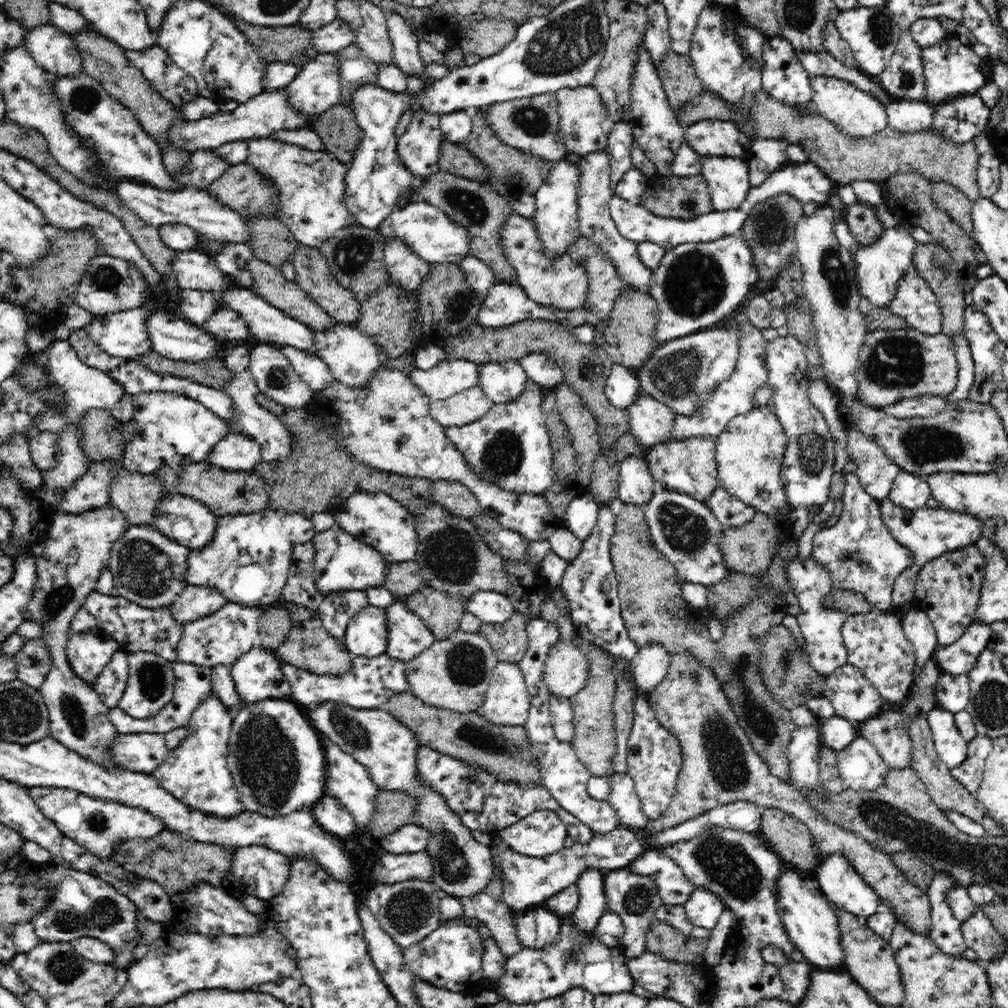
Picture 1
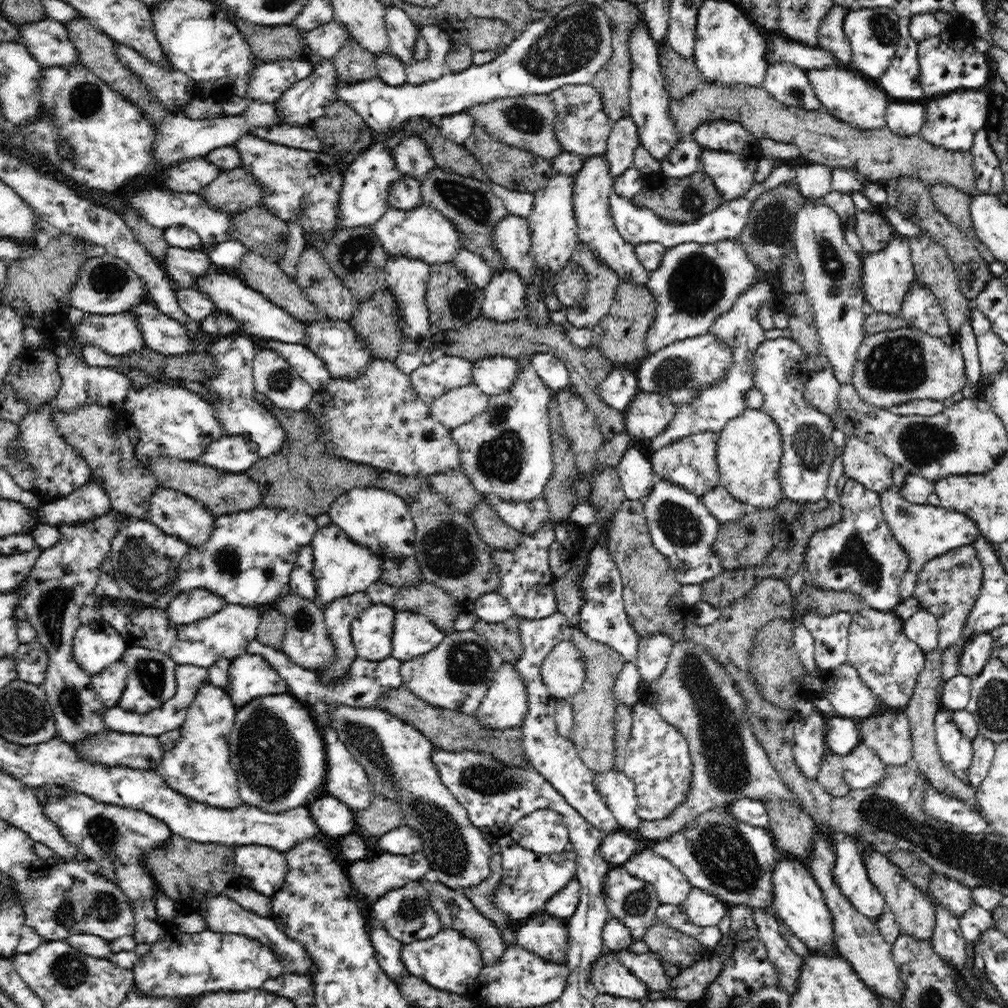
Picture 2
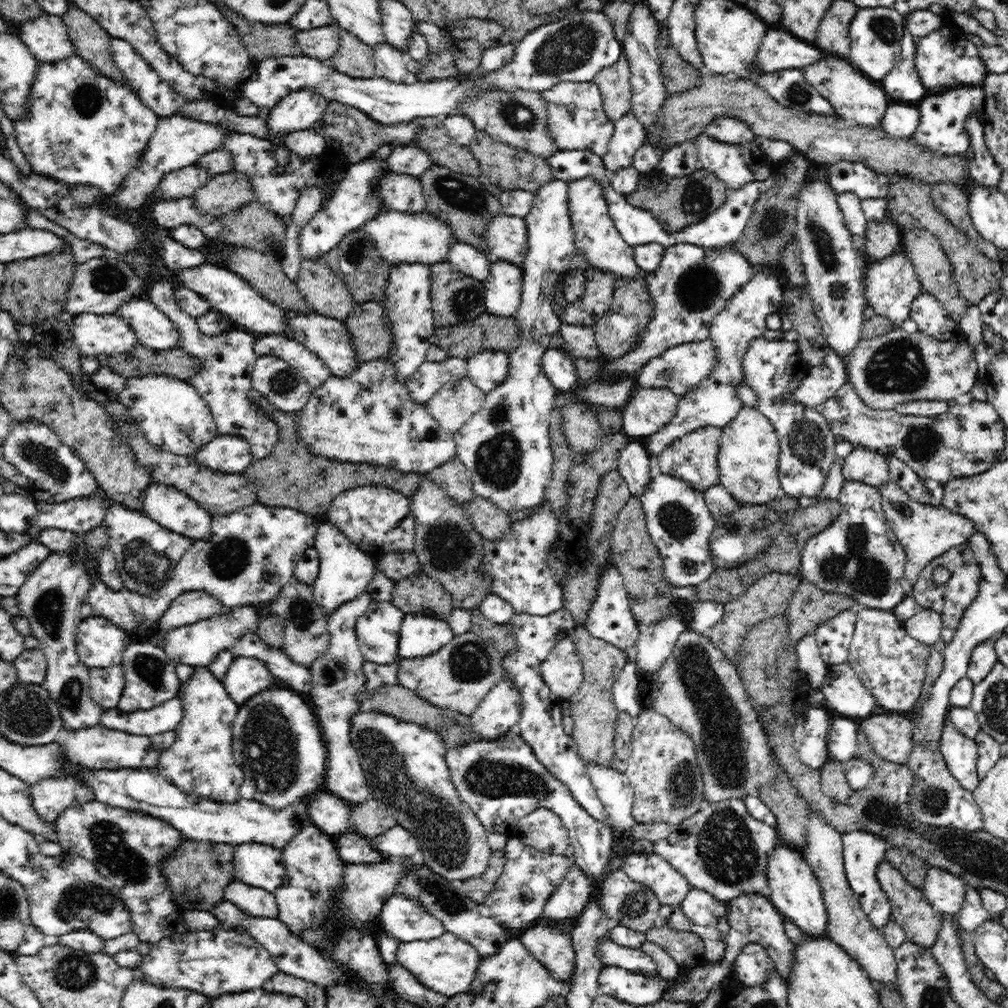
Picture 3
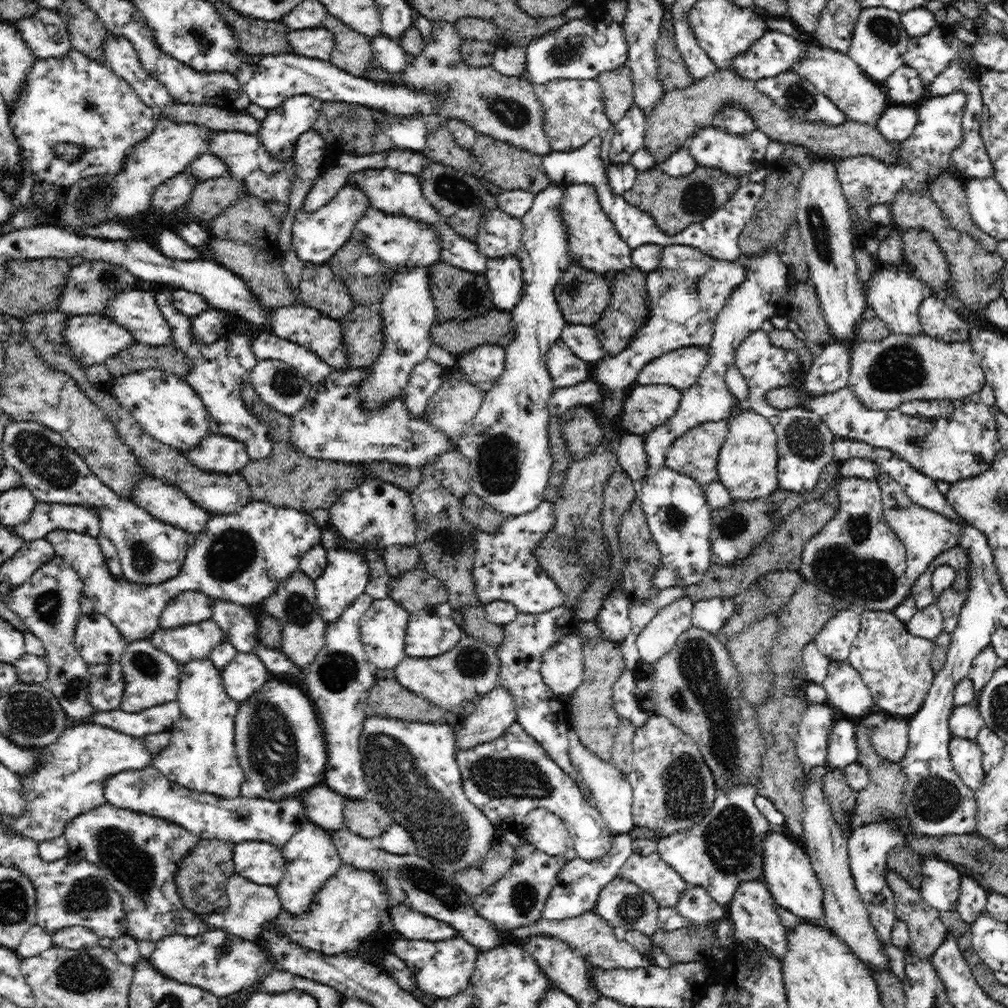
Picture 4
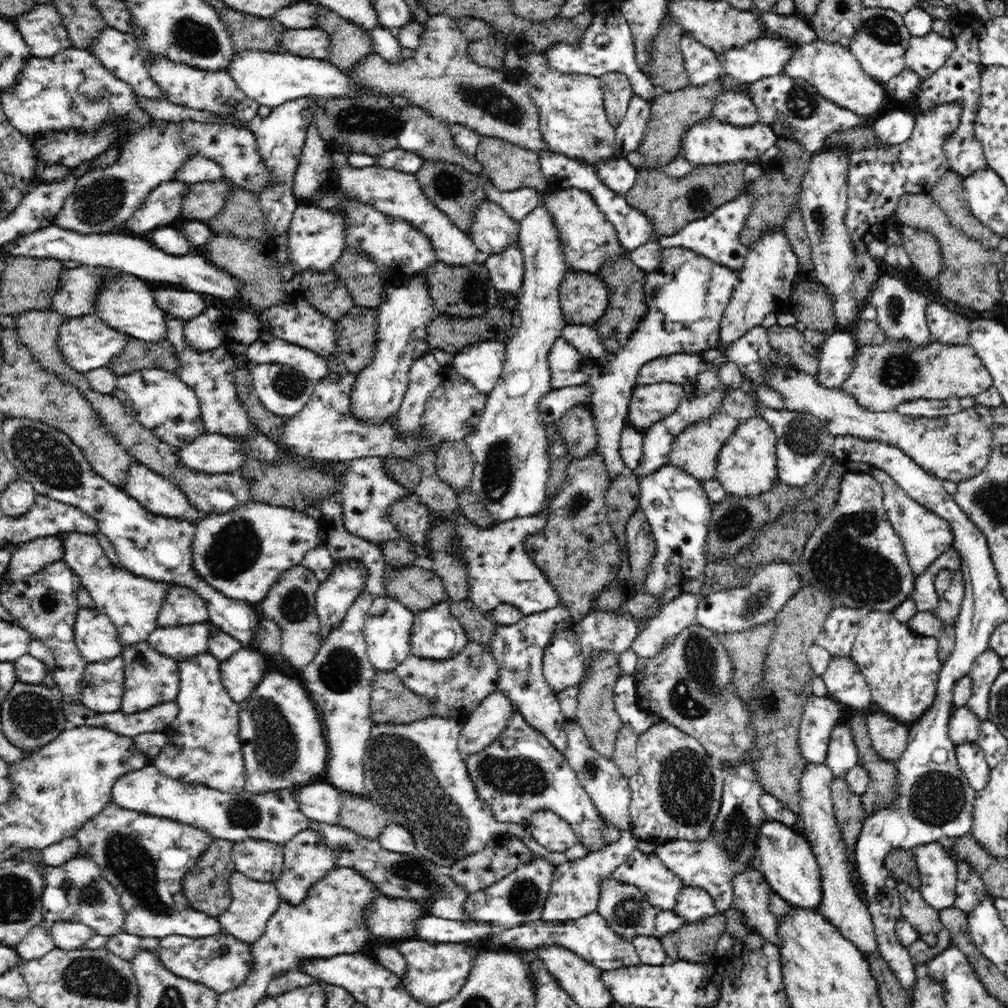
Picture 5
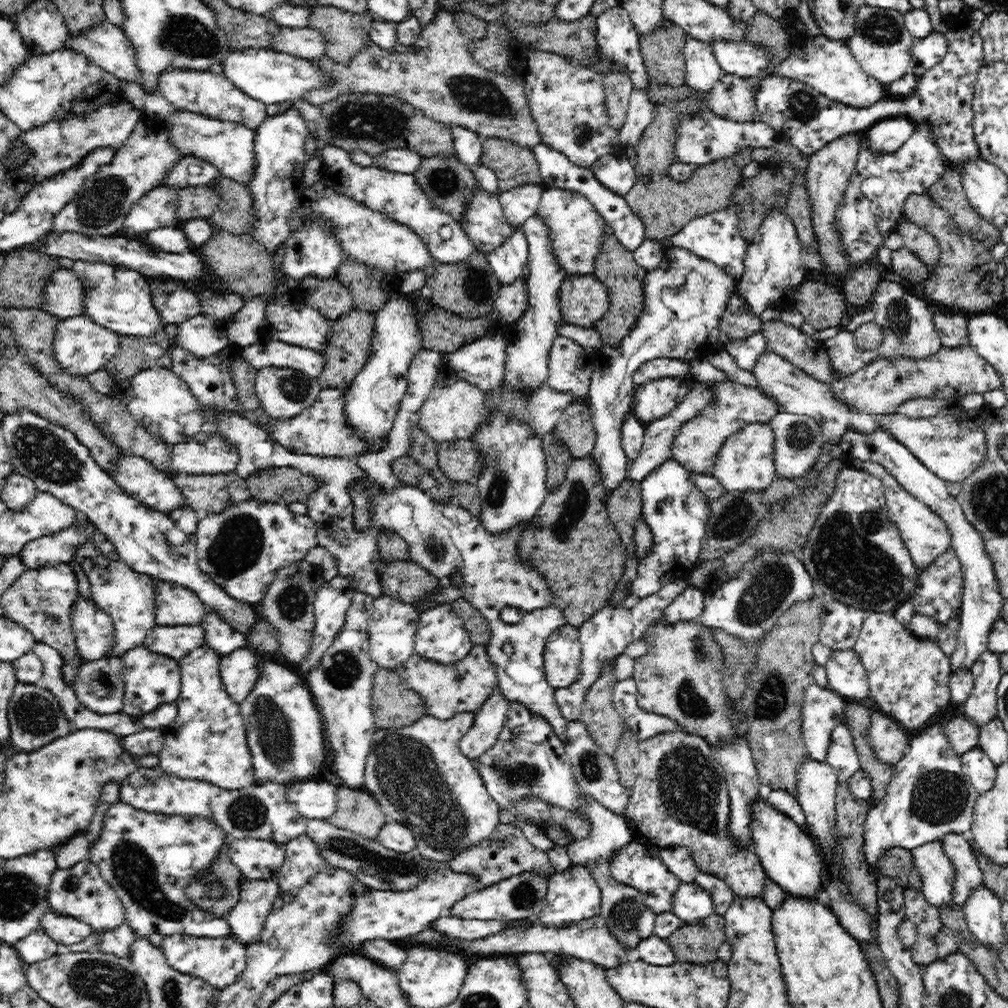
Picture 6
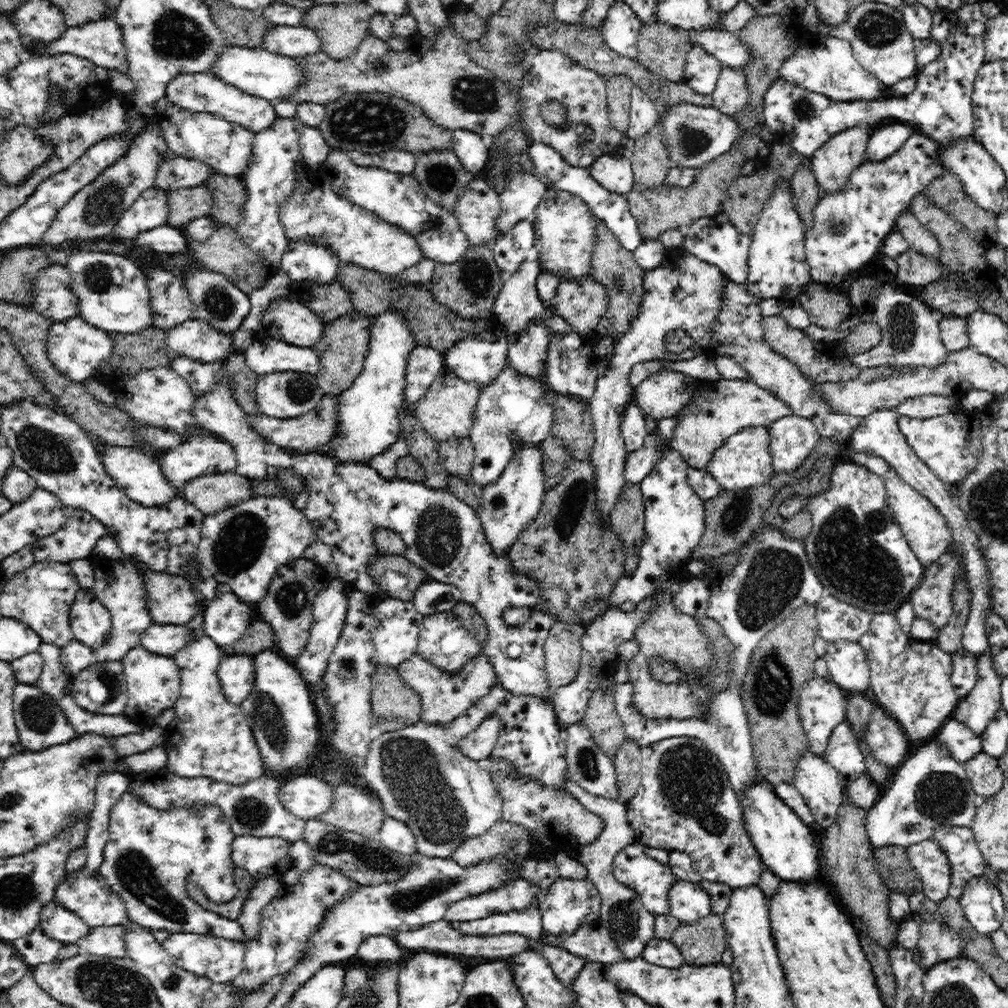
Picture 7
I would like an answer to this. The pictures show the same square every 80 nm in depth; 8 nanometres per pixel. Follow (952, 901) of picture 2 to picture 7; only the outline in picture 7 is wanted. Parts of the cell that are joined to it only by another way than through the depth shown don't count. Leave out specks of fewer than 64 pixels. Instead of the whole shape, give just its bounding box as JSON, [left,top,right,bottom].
[906,839,951,903]

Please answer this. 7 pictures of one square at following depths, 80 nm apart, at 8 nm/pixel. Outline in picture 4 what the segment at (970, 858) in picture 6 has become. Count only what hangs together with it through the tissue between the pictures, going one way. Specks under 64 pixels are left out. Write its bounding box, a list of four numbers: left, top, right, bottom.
[957,876,988,925]

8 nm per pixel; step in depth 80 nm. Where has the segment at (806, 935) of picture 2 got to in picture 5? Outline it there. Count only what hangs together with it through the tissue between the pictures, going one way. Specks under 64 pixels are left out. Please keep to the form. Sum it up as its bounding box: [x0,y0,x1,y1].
[757,819,823,908]

